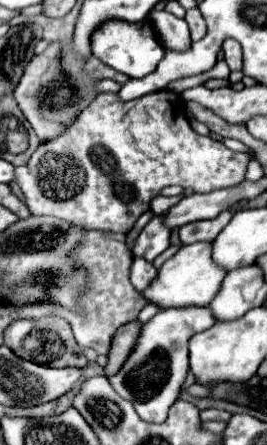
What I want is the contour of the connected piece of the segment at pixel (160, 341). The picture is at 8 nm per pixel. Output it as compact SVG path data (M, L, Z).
M210 307L162 309L142 327L140 339L124 367L110 377L110 383L116 389L116 393L128 399L144 421L148 423L166 421L168 409L178 399L180 387L188 373L188 339L194 333L210 329L214 323L216 319L210 313Z

